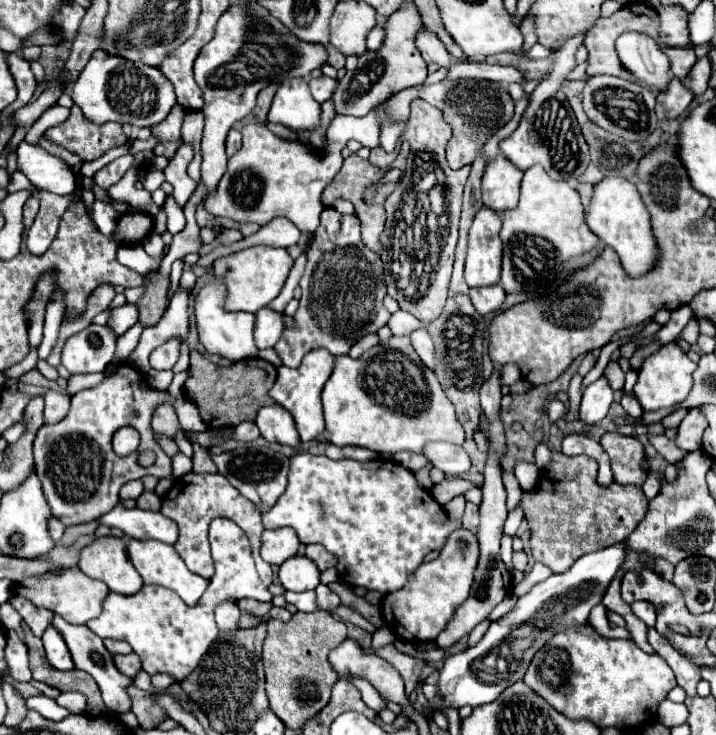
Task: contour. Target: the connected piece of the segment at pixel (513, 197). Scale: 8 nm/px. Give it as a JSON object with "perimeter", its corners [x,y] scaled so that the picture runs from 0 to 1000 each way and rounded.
{"perimeter":[[[697,210],[689,220],[683,220],[675,237],[675,278],[697,291],[716,286],[725,275],[728,242],[730,234]]]}

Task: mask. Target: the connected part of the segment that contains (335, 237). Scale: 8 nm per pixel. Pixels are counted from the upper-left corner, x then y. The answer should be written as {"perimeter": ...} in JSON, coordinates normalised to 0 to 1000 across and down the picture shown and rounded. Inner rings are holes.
{"perimeter":[[[462,280],[448,291],[448,307],[429,340],[429,365],[418,389],[423,400],[412,427],[412,446],[401,446],[384,471],[392,493],[404,501],[415,501],[420,487],[440,473],[457,473],[468,484],[485,482],[501,460],[527,452],[546,430],[535,416],[541,389],[529,346],[504,329],[501,297],[473,291]]]}

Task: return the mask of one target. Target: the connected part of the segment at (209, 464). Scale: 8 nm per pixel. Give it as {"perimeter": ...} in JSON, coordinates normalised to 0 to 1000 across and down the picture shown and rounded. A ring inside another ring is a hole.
{"perimeter":[[[267,599],[267,604],[270,604],[270,612],[272,612],[272,618],[270,618],[270,642],[275,642],[275,645],[295,645],[297,642],[300,645],[303,637],[300,637],[297,626],[292,623],[289,612],[281,604],[270,601],[270,599]]]}

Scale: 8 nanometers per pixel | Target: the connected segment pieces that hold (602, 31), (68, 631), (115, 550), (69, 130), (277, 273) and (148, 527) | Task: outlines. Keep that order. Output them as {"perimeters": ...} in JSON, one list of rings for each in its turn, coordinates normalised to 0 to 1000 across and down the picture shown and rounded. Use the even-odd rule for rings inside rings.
{"perimeters":[[[[881,3],[881,5],[870,8],[867,14],[862,14],[859,19],[853,19],[851,24],[834,24],[834,30],[817,46],[817,63],[823,68],[820,103],[853,101],[853,103],[865,103],[865,106],[873,106],[873,109],[884,109],[884,103],[876,101],[873,90],[867,90],[867,82],[862,79],[862,68],[859,68],[859,54],[870,44],[878,44],[878,41],[918,52],[920,49],[920,19],[901,3]]],[[[82,835],[74,838],[74,846],[71,846],[71,849],[74,849],[74,854],[77,854],[80,860],[88,863],[91,876],[94,876],[94,882],[96,882],[96,887],[99,887],[102,901],[105,901],[105,909],[124,914],[124,917],[133,922],[133,928],[138,931],[138,936],[141,936],[141,941],[144,941],[144,952],[147,952],[149,966],[152,966],[152,969],[161,969],[161,974],[180,969],[180,966],[183,966],[183,952],[180,952],[175,936],[183,931],[183,922],[172,920],[172,917],[161,909],[158,893],[155,893],[155,890],[149,887],[149,882],[144,879],[144,871],[141,871],[138,865],[133,865],[122,852],[102,852],[102,849],[91,846]]],[[[158,729],[135,732],[119,743],[110,773],[124,786],[147,792],[152,803],[163,808],[191,808],[191,800],[200,797],[200,786],[180,765],[175,737]]],[[[102,144],[96,161],[82,171],[68,174],[60,185],[68,193],[82,196],[82,199],[94,201],[96,207],[108,210],[116,220],[135,218],[149,204],[155,204],[177,190],[166,166],[130,169],[113,155],[110,144]]],[[[351,335],[337,343],[328,343],[323,348],[306,351],[297,359],[297,367],[303,376],[314,378],[320,405],[314,411],[317,422],[342,422],[342,424],[359,424],[362,419],[373,416],[378,408],[384,408],[401,381],[401,373],[409,362],[409,351],[401,346],[398,337],[381,337],[381,335]]],[[[161,688],[152,699],[141,702],[138,714],[161,716],[172,721],[172,727],[189,735],[225,735],[230,740],[244,740],[247,735],[247,713],[230,705],[225,697],[203,697],[197,691],[169,691]]]]}

